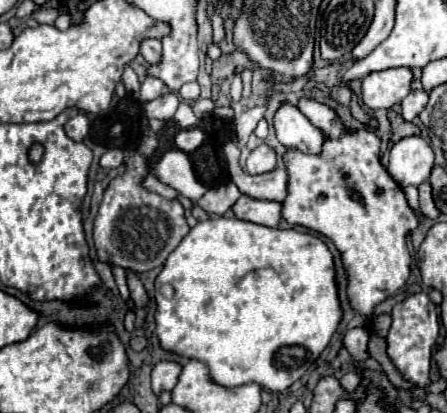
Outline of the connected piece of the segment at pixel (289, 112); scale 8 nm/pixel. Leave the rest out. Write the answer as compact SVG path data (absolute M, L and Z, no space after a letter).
M282 103L276 109L274 129L278 141L284 147L296 147L304 153L318 153L322 141L326 139L324 133L318 127L314 127L296 105L290 103Z

